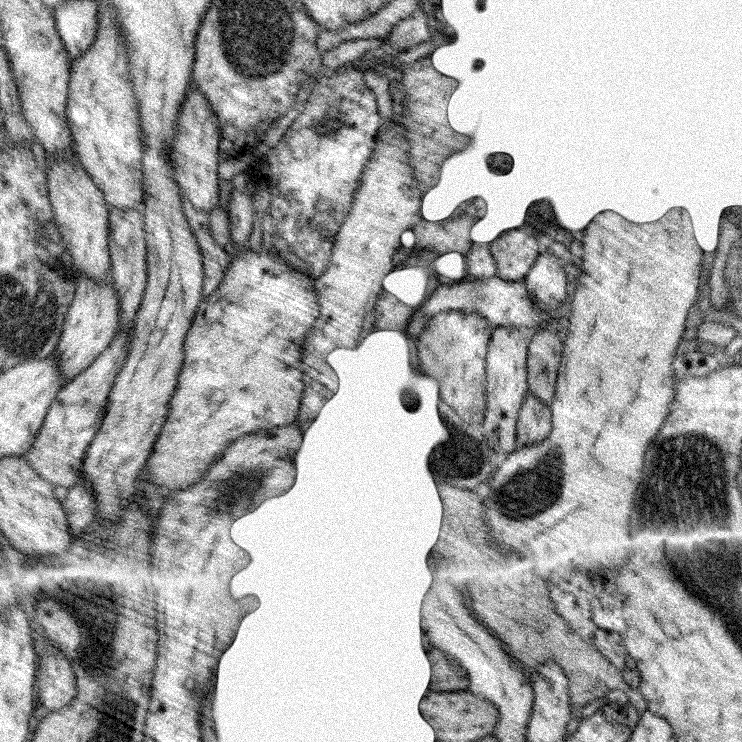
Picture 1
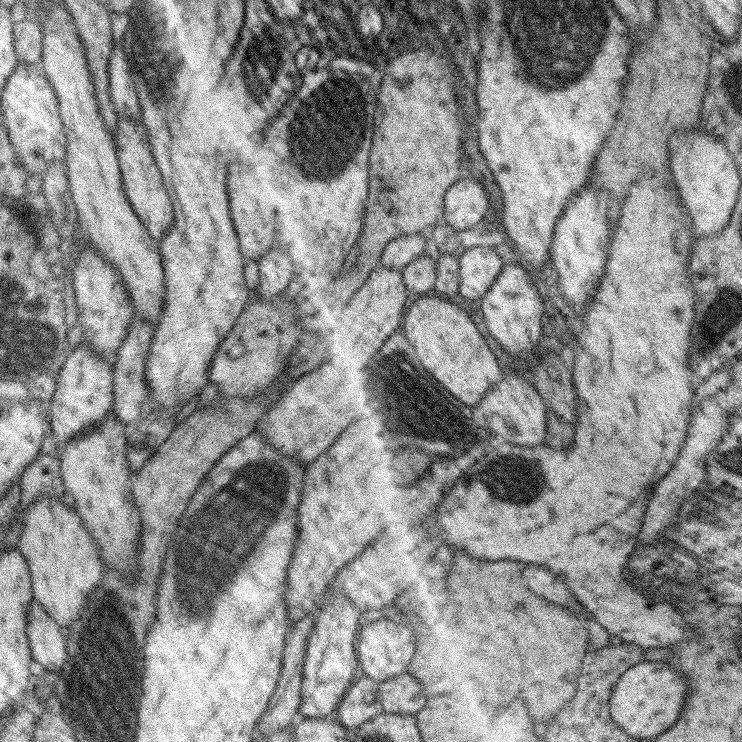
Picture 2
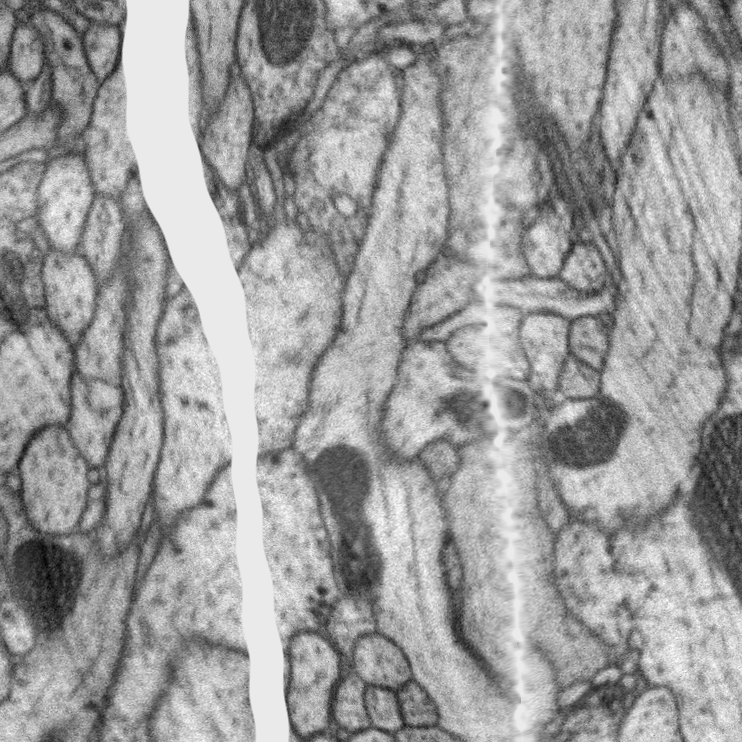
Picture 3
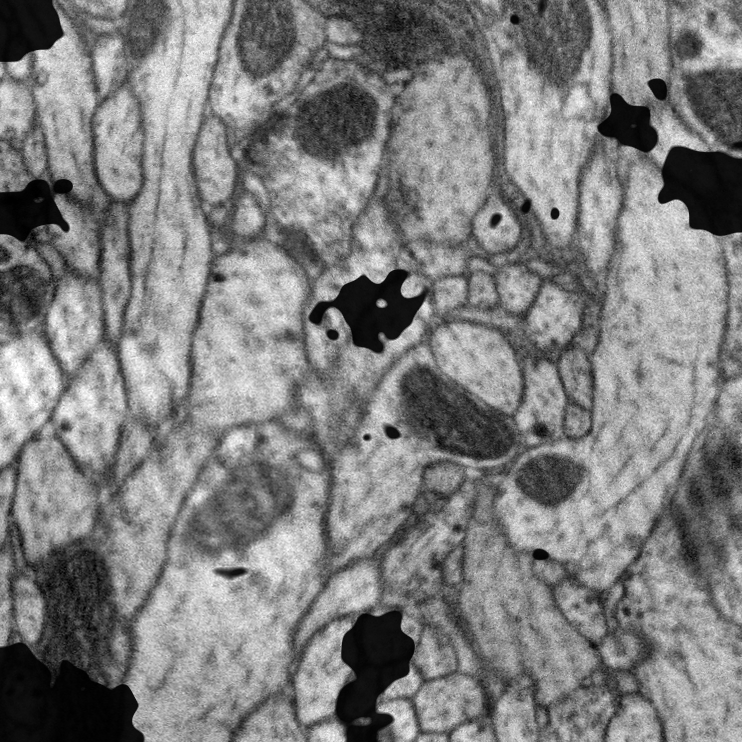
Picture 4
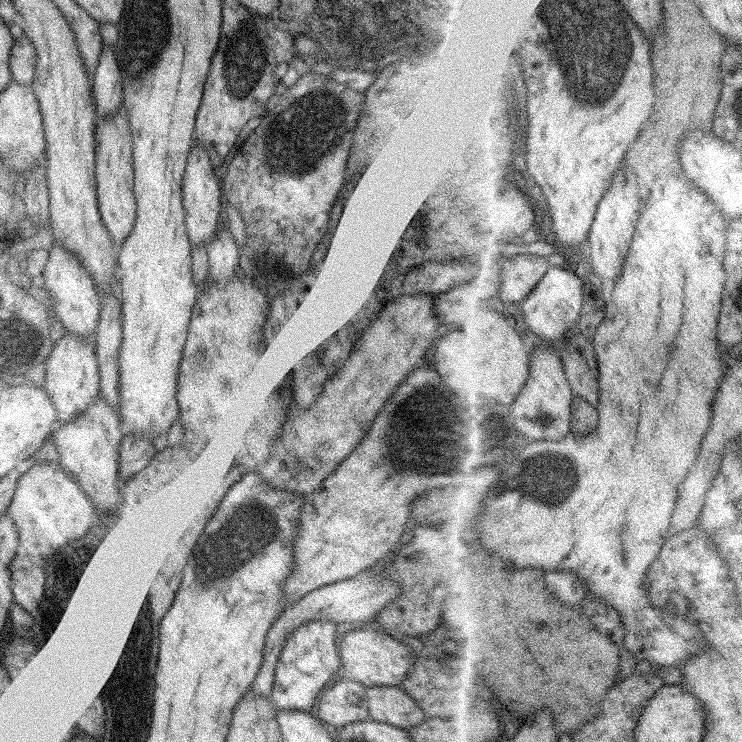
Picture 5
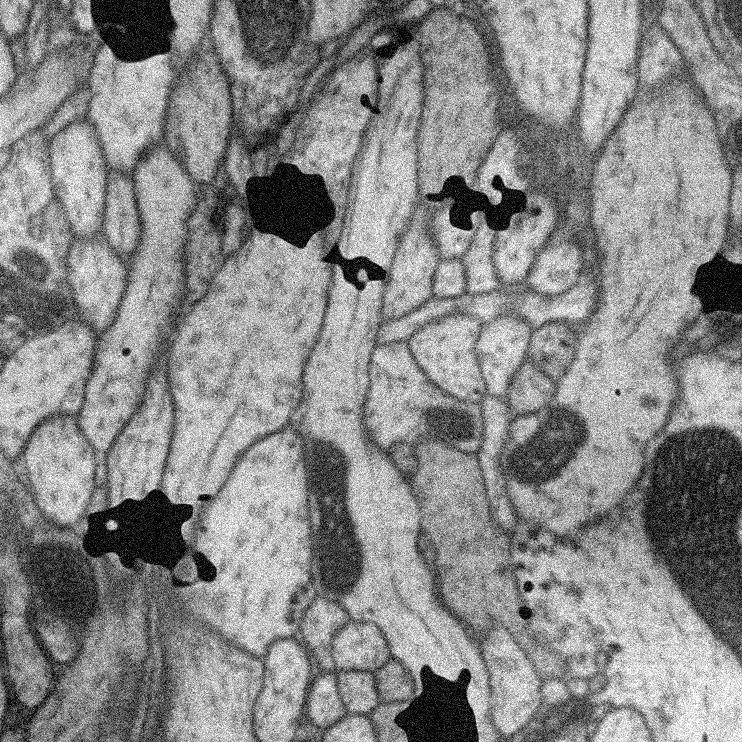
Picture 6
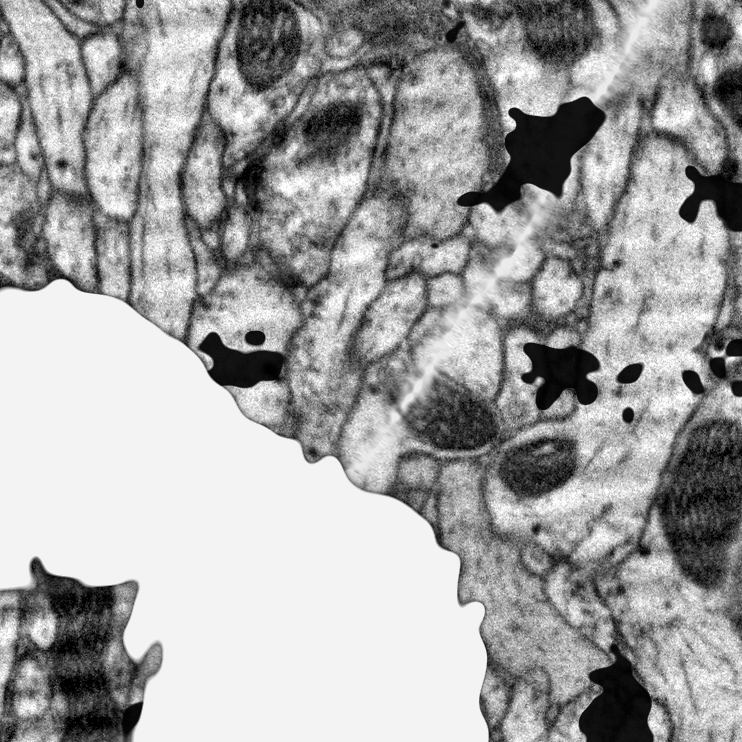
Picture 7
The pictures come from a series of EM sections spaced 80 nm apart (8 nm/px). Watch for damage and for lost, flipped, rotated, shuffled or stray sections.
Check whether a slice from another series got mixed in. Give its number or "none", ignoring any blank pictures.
none

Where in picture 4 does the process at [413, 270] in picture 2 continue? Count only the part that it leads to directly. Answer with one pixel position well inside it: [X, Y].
[451, 290]

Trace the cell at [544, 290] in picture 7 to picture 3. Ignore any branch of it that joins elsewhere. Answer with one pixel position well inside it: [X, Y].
[583, 271]

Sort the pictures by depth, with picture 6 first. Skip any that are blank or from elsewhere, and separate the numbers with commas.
6, 3, 1, 7, 4, 5, 2

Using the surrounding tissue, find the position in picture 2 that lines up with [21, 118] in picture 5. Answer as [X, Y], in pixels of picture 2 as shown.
[28, 93]

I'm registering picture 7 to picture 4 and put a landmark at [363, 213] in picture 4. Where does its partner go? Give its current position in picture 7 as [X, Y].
[351, 232]

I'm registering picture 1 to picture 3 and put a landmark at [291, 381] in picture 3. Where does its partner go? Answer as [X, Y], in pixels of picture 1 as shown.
[288, 363]

